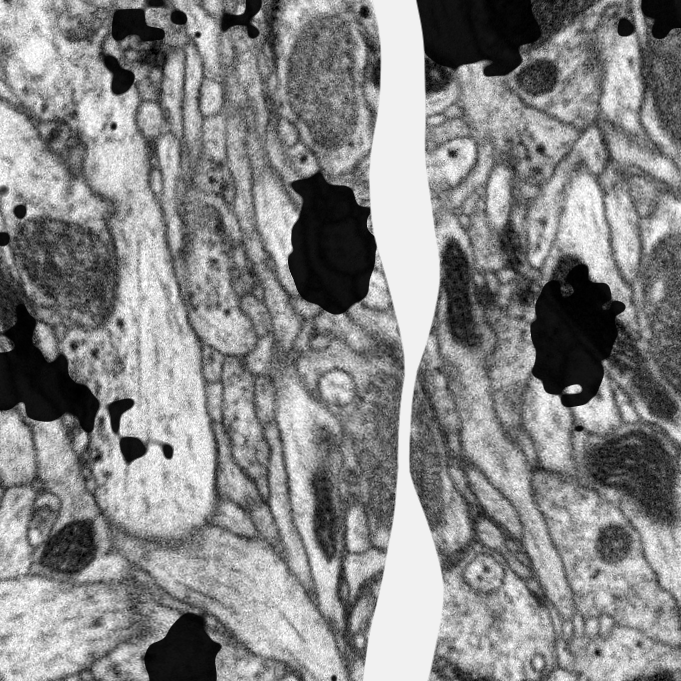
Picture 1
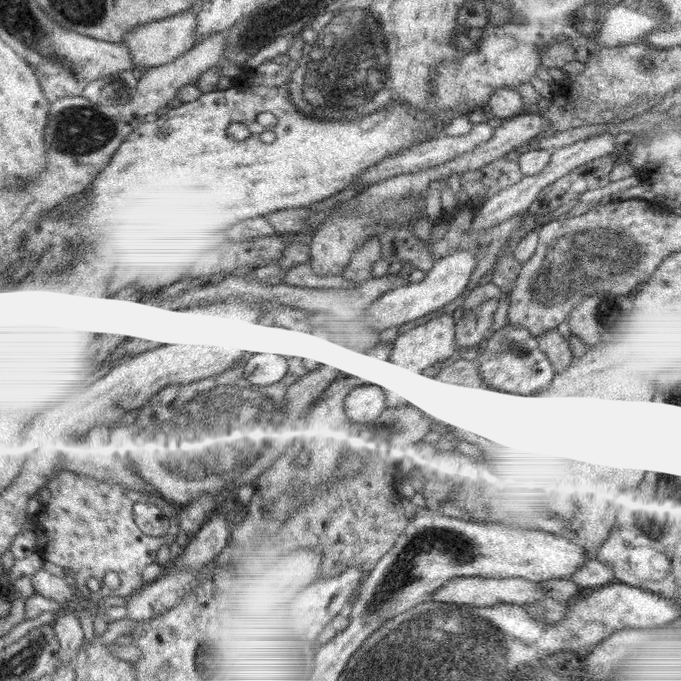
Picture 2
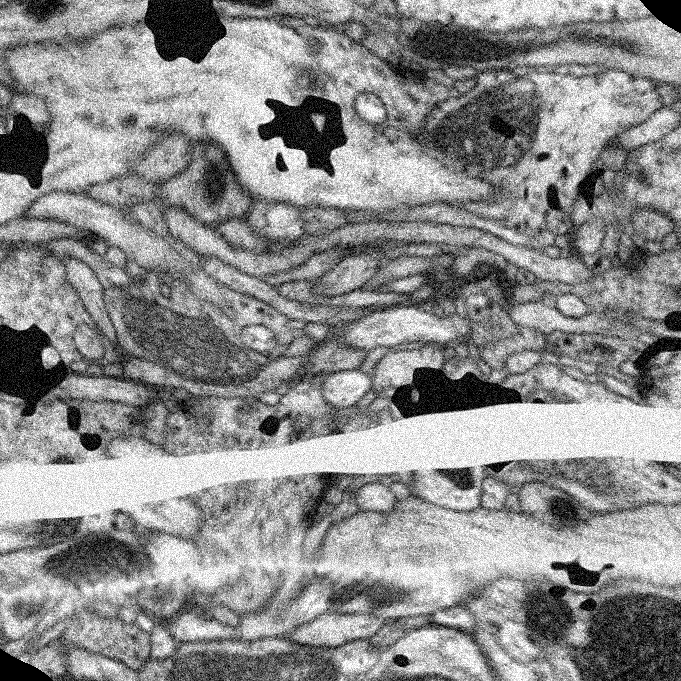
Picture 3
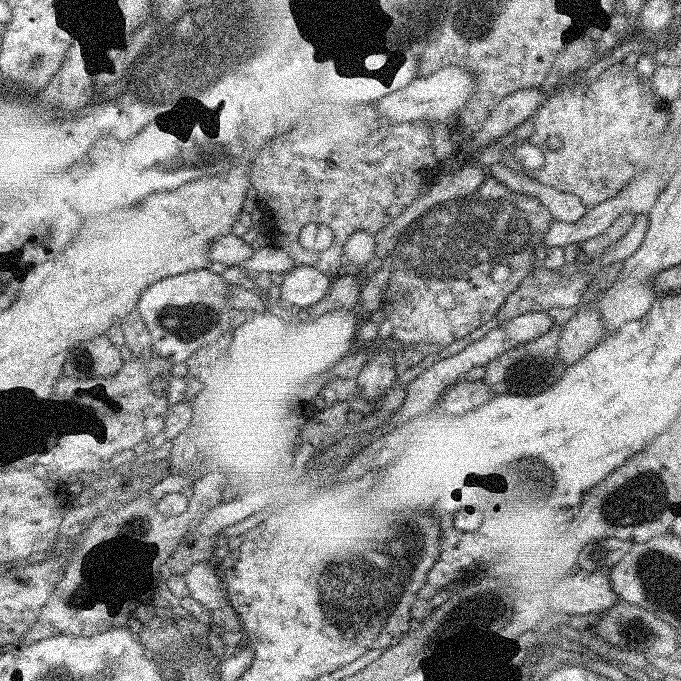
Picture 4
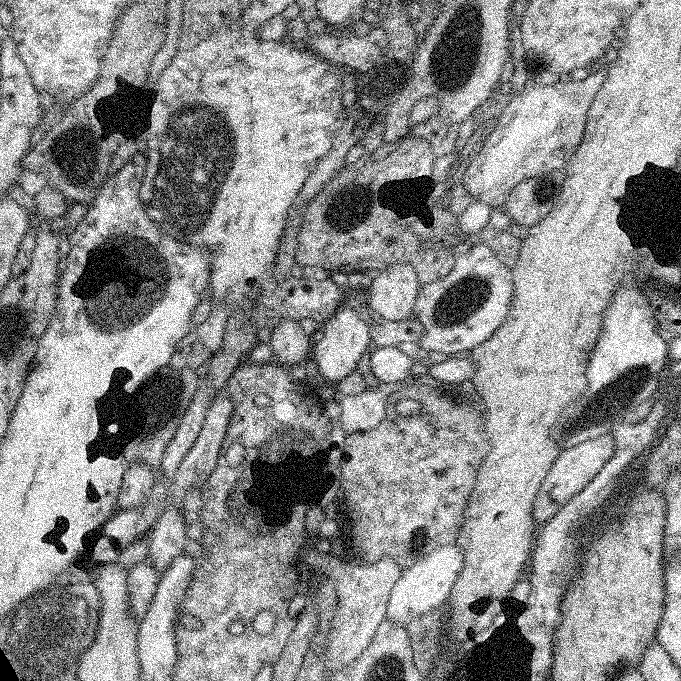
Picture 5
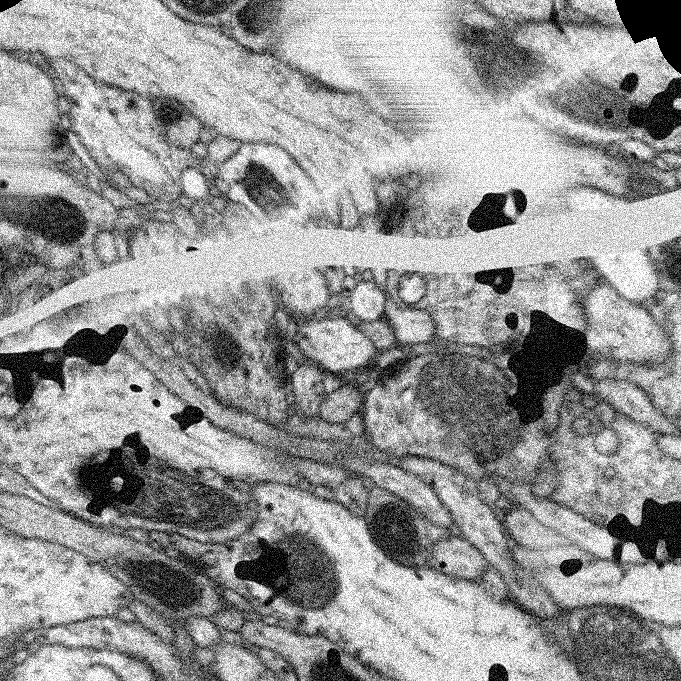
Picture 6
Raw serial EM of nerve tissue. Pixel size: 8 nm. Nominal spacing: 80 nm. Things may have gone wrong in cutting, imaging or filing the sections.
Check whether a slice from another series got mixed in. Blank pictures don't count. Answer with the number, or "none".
none

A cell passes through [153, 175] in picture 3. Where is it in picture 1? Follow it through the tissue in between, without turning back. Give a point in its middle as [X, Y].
[229, 516]

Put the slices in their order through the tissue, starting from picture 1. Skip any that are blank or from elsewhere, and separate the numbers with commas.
1, 2, 3, 4, 6, 5

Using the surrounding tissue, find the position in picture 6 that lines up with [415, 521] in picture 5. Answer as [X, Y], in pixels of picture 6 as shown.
[554, 281]

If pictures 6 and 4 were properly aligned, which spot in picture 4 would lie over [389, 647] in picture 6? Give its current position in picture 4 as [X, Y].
[626, 431]

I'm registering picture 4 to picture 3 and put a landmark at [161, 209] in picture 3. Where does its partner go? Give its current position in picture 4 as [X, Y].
[544, 325]

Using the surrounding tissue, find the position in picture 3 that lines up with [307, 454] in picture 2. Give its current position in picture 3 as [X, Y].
[254, 409]

